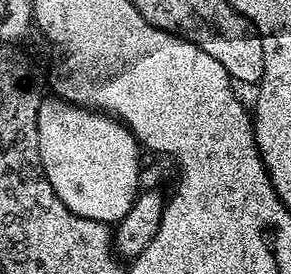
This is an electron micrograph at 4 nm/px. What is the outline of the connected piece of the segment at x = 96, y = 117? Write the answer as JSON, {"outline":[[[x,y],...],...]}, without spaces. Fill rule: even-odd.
{"outline":[[[61,98],[43,99],[38,111],[38,153],[44,174],[56,190],[56,198],[72,210],[72,214],[80,214],[80,218],[92,218],[101,224],[117,225],[118,221],[132,210],[138,191],[138,160],[140,145],[138,139],[130,133],[130,129],[121,120],[107,116],[92,108],[83,108],[81,104],[70,104]]]}

